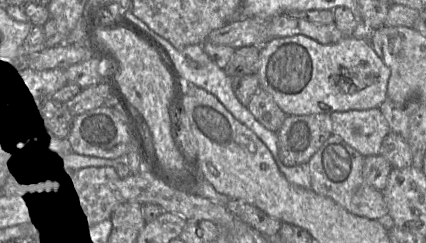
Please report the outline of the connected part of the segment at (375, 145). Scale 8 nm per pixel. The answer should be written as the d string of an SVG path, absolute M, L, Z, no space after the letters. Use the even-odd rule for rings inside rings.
M379 108L329 115L333 135L339 136L363 157L380 155L382 142L391 130Z

